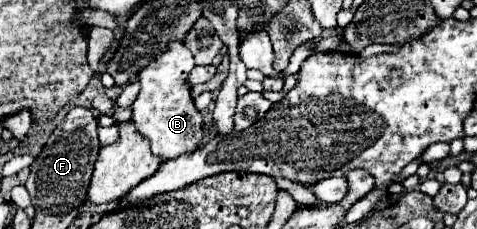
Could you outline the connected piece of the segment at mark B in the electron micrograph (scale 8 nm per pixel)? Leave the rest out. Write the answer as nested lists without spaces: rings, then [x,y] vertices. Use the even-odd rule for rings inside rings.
[[[171,43],[171,47],[159,59],[151,61],[151,65],[147,65],[139,73],[141,91],[131,105],[131,121],[135,123],[137,131],[149,141],[151,153],[163,161],[193,153],[195,149],[199,149],[199,143],[205,135],[203,115],[193,105],[191,87],[187,83],[193,67],[195,63],[191,51],[187,51],[187,47],[183,47],[181,43]]]

